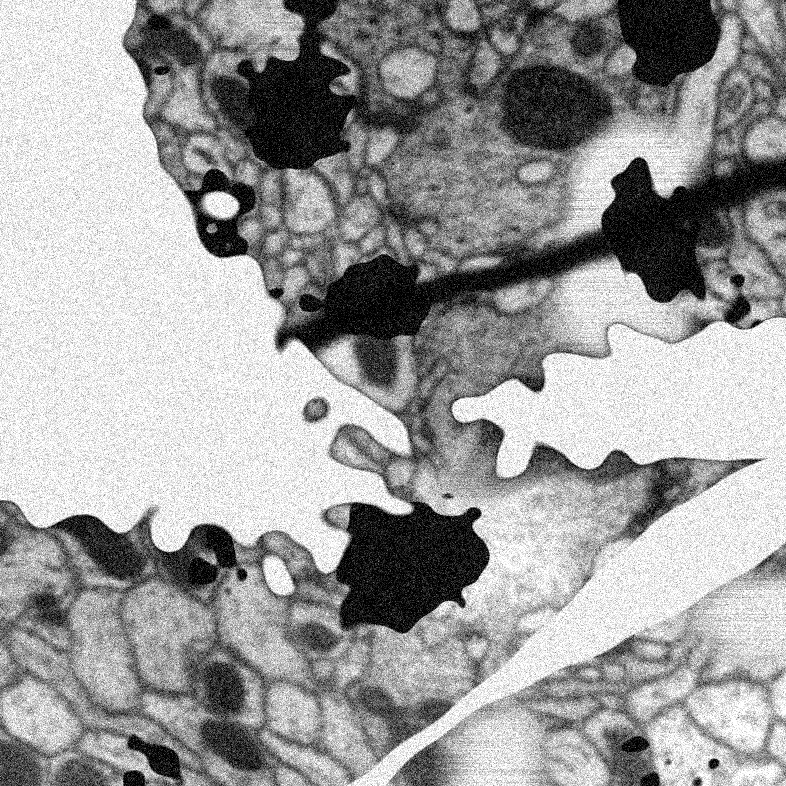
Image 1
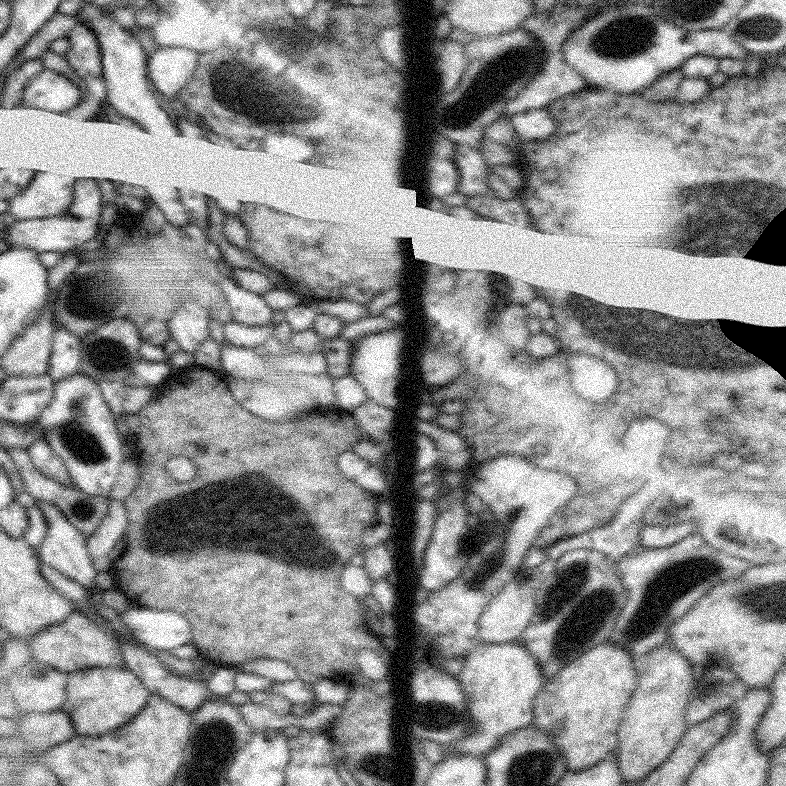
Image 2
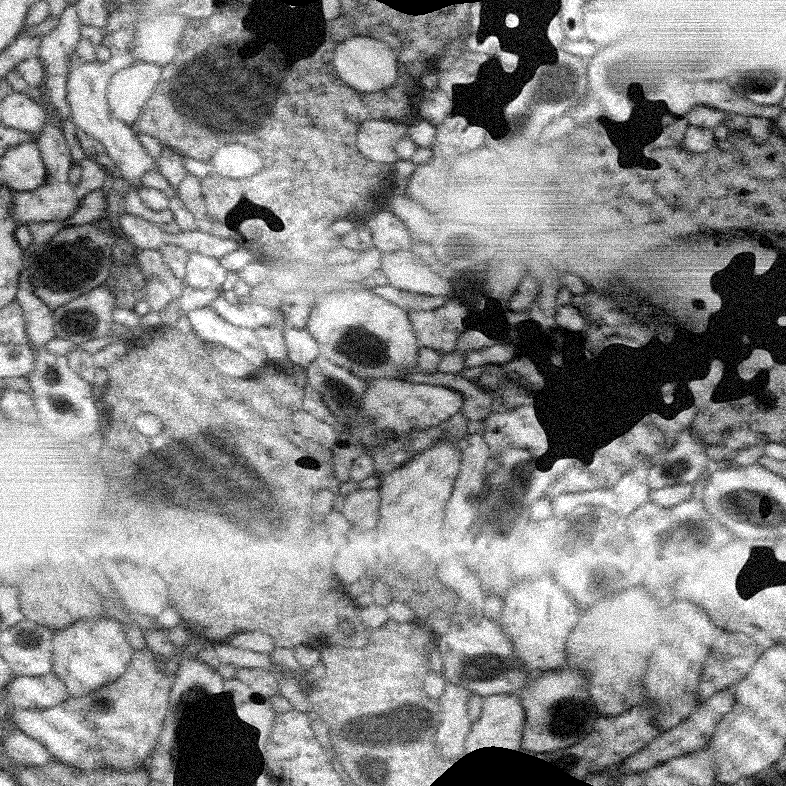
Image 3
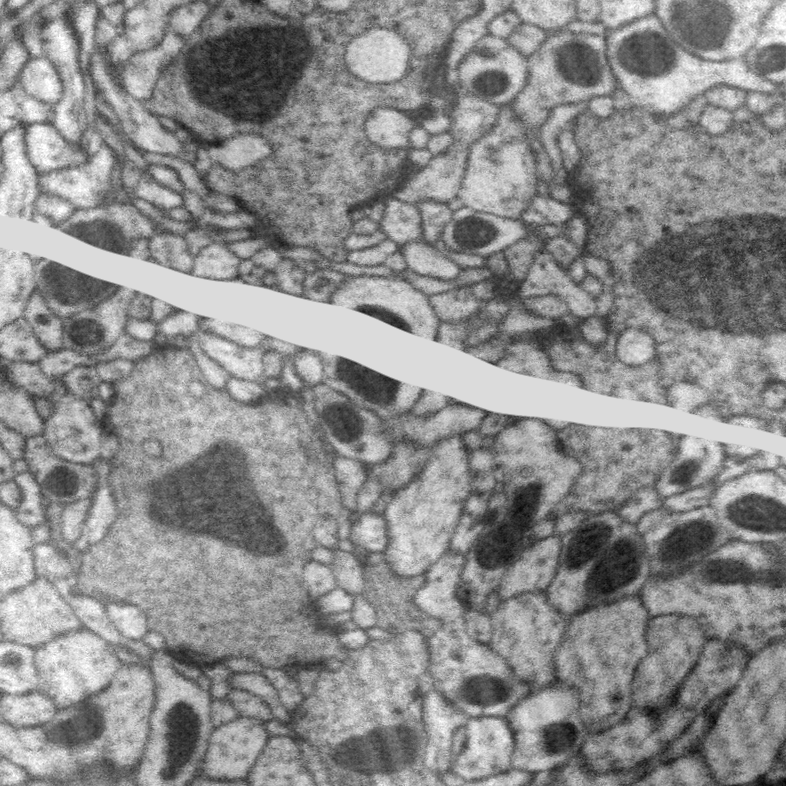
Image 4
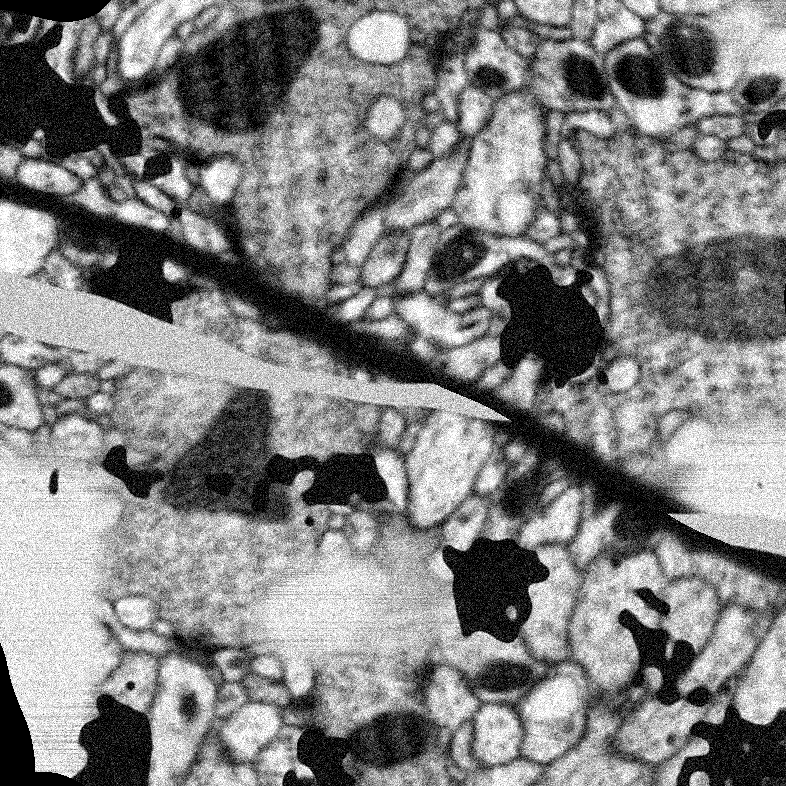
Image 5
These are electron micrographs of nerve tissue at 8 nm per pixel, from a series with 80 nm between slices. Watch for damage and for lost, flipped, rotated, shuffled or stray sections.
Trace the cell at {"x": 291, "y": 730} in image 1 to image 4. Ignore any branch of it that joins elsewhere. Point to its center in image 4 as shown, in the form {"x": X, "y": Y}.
{"x": 490, "y": 746}

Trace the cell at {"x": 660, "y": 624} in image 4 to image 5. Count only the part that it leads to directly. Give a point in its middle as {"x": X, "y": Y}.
{"x": 688, "y": 618}

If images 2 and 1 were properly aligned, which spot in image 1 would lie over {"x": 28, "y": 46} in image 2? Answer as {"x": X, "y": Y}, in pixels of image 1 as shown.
{"x": 784, "y": 86}

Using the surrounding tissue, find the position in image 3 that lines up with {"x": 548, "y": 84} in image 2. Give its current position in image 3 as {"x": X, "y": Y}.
{"x": 578, "y": 111}

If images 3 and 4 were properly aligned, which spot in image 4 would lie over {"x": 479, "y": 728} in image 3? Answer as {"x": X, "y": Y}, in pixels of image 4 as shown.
{"x": 463, "y": 752}

